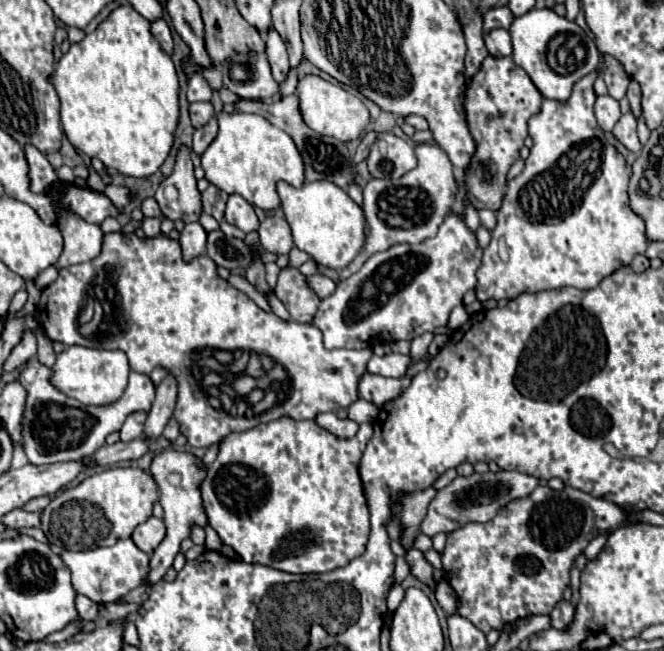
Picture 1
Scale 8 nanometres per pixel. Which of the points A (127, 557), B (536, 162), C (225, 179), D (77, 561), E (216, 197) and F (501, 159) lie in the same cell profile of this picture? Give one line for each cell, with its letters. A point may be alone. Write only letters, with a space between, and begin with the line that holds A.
A D
B
C
E
F

